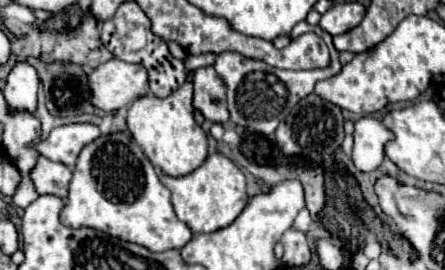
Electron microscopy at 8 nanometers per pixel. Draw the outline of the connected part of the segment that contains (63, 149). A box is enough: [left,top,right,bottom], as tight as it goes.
[38,124,100,168]

